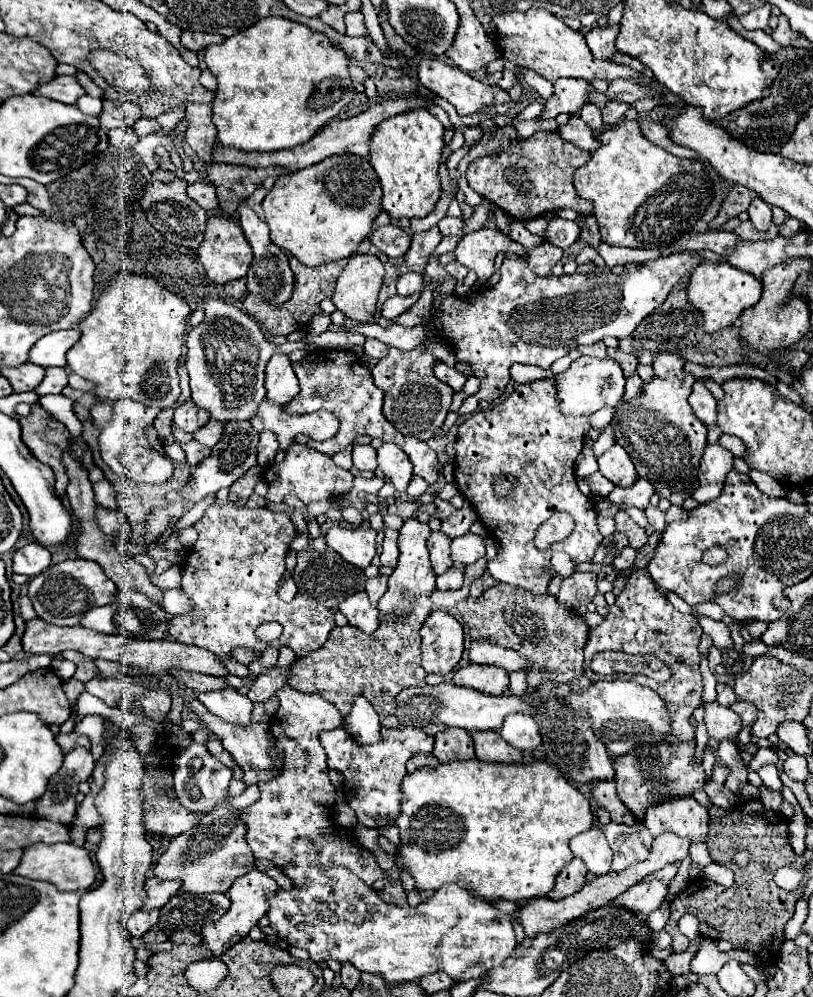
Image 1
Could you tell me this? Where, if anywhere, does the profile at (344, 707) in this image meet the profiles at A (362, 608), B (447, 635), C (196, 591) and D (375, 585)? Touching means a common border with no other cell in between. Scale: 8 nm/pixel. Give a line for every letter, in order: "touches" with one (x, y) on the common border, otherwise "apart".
A: touches (363, 630)
B: touches (420, 643)
C: touches (317, 648)
D: touches (385, 592)

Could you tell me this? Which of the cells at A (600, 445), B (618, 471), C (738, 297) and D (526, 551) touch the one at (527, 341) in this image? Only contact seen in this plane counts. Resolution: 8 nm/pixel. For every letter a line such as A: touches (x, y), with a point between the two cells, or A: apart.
A: apart
B: apart
C: touches (695, 268)
D: touches (470, 413)

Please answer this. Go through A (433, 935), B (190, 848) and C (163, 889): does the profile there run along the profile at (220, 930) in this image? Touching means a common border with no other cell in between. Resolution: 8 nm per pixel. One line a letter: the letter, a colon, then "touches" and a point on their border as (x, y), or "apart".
A: touches (267, 900)
B: touches (238, 877)
C: apart

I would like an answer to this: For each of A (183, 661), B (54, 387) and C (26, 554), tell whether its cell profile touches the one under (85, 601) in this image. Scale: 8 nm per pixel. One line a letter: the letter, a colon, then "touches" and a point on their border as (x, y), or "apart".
A: touches (55, 624)
B: apart
C: touches (41, 572)

